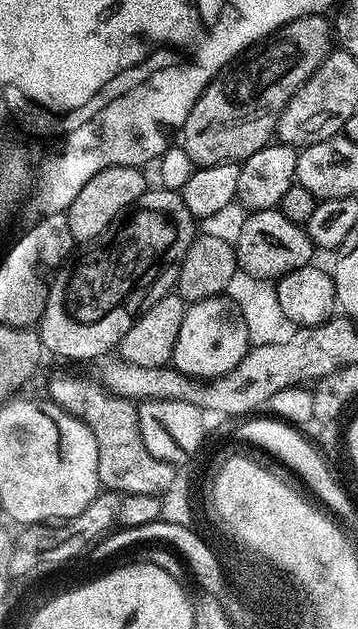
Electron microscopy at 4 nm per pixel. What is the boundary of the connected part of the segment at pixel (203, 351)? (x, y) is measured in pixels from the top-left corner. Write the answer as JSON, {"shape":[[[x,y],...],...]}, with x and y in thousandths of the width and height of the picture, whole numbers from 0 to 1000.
{"shape":[[[634,471],[578,474],[539,480],[517,491],[478,580],[539,604],[601,604],[668,580],[696,555],[693,521],[670,485]]]}

